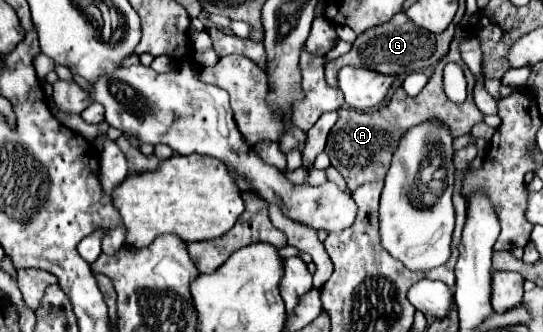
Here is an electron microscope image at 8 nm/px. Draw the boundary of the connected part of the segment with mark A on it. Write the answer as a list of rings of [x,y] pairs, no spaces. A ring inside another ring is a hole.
[[[454,40],[452,42],[452,48],[450,52],[444,56],[444,60],[436,66],[436,72],[432,74],[430,82],[426,84],[426,88],[410,98],[404,94],[402,88],[398,88],[392,96],[392,100],[388,102],[388,106],[382,106],[380,110],[374,110],[372,114],[370,112],[358,112],[358,110],[346,110],[346,108],[340,108],[338,110],[338,120],[336,124],[332,126],[332,132],[328,134],[328,142],[326,142],[326,154],[330,156],[330,162],[332,166],[344,176],[346,184],[350,190],[356,190],[358,186],[366,184],[366,182],[374,182],[374,180],[384,180],[386,176],[386,170],[390,166],[390,160],[392,160],[392,152],[396,150],[398,146],[398,138],[412,126],[424,122],[424,120],[440,120],[444,122],[452,136],[458,138],[462,134],[468,134],[470,128],[478,122],[484,120],[484,114],[476,108],[474,100],[472,100],[472,86],[474,86],[474,74],[468,70],[468,66],[462,62],[460,58],[460,52],[458,52],[458,42]],[[448,62],[456,62],[462,66],[464,70],[464,76],[466,76],[466,82],[468,82],[468,98],[466,102],[462,104],[454,104],[446,92],[444,92],[444,82],[442,82],[442,72],[444,72],[444,66]]]

